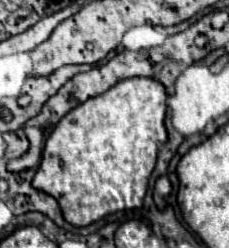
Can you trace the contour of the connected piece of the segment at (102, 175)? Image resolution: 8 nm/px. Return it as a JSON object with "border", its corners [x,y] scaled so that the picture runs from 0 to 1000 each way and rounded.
{"border":[[[638,310],[515,327],[463,375],[402,391],[393,407],[367,407],[253,488],[253,504],[227,520],[192,577],[183,649],[140,722],[140,754],[227,786],[253,810],[279,883],[323,915],[376,915],[445,883],[454,867],[533,843],[620,835],[620,802],[646,762],[646,722],[681,665],[690,593],[725,577],[716,464],[725,367],[690,327]]]}

